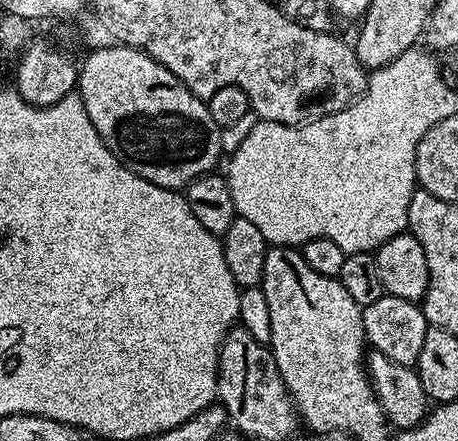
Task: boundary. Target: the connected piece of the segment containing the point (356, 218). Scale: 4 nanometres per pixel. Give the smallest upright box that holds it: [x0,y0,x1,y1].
[226,83,423,254]

